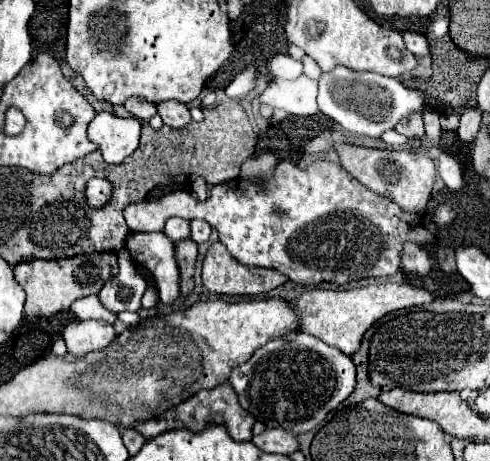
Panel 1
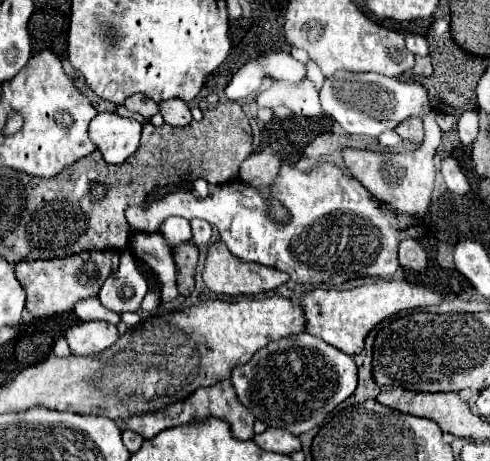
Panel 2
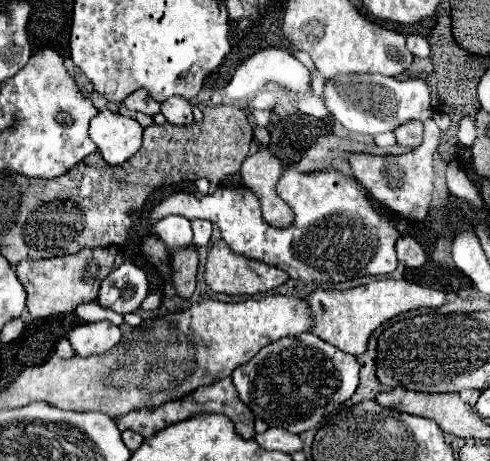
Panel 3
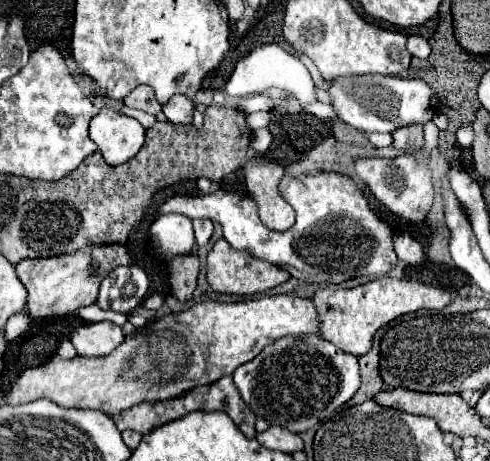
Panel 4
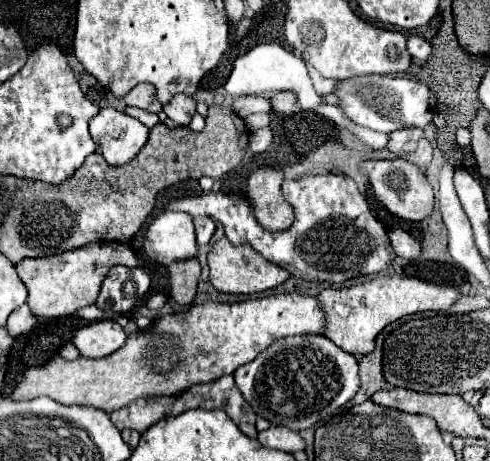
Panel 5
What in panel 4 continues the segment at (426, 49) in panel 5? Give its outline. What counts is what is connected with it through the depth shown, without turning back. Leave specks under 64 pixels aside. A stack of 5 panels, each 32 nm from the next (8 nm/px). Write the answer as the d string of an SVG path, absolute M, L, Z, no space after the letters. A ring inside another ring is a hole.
M410 36L408 38L408 52L416 58L426 60L431 54L431 47L427 39L422 36Z

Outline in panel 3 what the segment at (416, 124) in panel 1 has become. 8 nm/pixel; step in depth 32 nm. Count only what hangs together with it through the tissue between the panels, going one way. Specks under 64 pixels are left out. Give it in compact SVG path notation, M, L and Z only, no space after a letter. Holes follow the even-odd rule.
M412 122L412 124L400 126L400 128L394 130L394 136L396 136L398 146L414 150L414 148L418 148L422 144L422 124L420 122Z

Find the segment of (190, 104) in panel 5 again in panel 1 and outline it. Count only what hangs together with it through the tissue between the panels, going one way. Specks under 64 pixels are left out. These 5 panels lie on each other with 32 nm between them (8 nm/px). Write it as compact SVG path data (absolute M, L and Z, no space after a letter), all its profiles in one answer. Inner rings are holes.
M166 100L158 104L158 114L162 116L164 124L172 126L172 128L184 128L186 124L190 124L190 112L188 106L178 102L178 100Z

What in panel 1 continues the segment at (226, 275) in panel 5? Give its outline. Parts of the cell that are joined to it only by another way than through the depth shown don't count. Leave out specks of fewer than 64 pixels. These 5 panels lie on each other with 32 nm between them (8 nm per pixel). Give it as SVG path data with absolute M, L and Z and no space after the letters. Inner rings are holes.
M214 242L208 248L208 254L204 258L204 268L202 268L202 280L204 286L214 292L214 294L226 294L226 296L252 296L252 294L262 294L278 288L288 280L288 276L272 270L272 268L260 268L260 266L246 266L234 260L226 246L222 242Z

